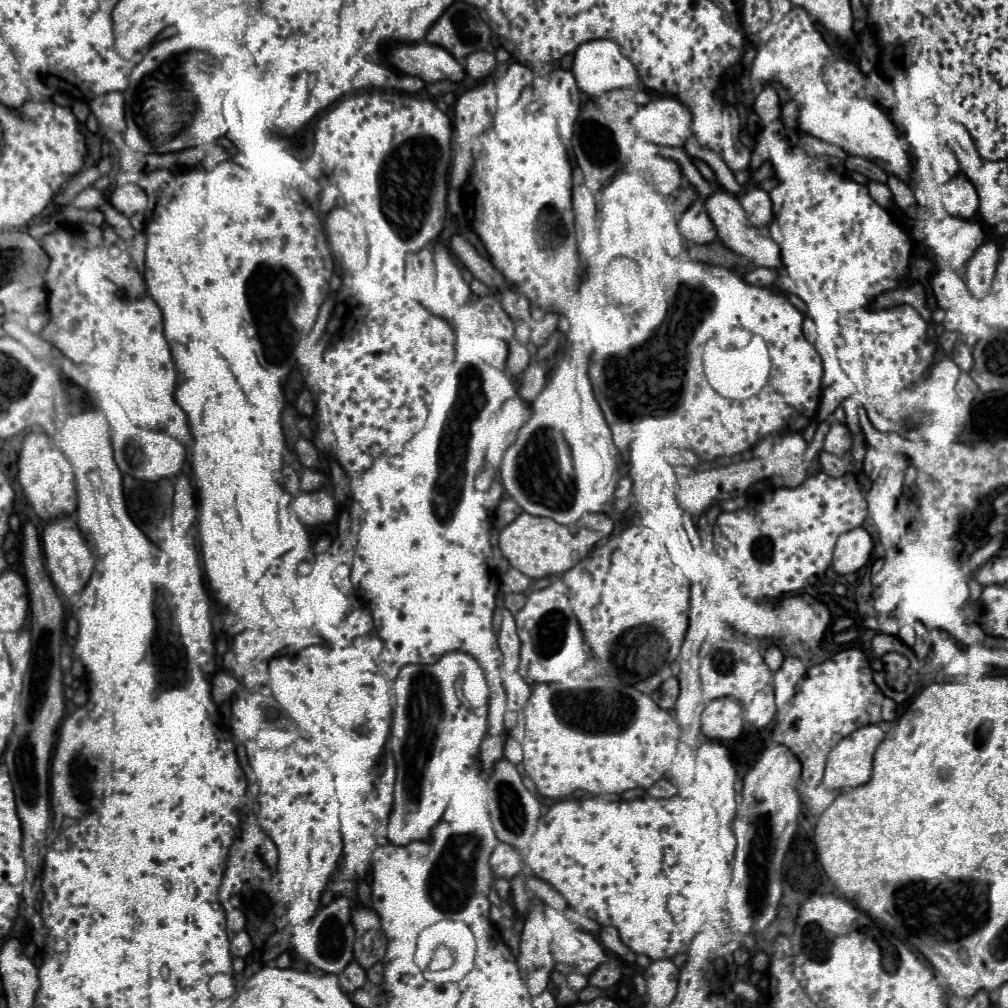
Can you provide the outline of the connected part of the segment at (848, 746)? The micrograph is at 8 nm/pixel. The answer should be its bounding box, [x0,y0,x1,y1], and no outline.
[822,724,884,790]

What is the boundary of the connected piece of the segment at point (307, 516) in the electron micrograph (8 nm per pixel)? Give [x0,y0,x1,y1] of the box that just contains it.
[292,490,336,526]

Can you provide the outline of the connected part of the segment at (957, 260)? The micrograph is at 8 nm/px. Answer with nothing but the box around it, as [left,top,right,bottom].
[932,212,984,270]

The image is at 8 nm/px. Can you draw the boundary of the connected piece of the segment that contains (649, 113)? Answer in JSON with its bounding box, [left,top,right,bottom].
[632,98,690,146]

